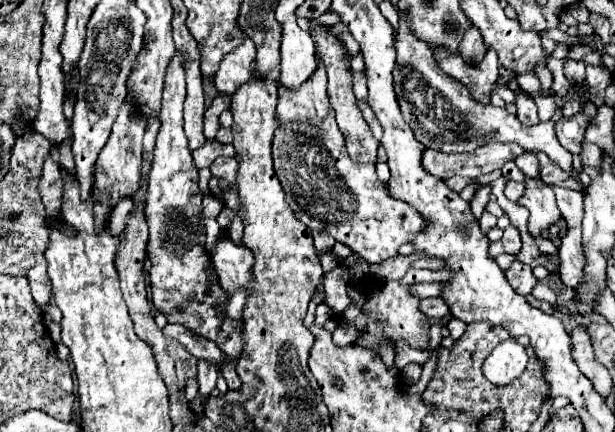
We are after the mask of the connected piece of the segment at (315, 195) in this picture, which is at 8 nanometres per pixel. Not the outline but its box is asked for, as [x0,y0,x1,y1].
[272,63,424,263]

